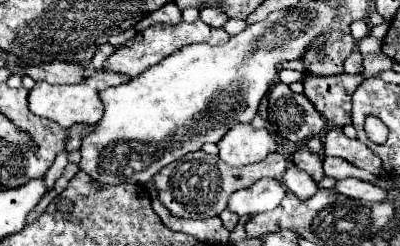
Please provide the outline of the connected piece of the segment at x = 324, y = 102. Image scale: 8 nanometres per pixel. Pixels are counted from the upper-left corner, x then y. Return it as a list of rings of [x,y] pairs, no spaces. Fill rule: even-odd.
[[[306,73],[302,77],[304,95],[314,103],[314,107],[322,113],[324,119],[344,127],[350,125],[350,107],[352,107],[352,93],[362,83],[360,75],[328,75],[318,77]]]

